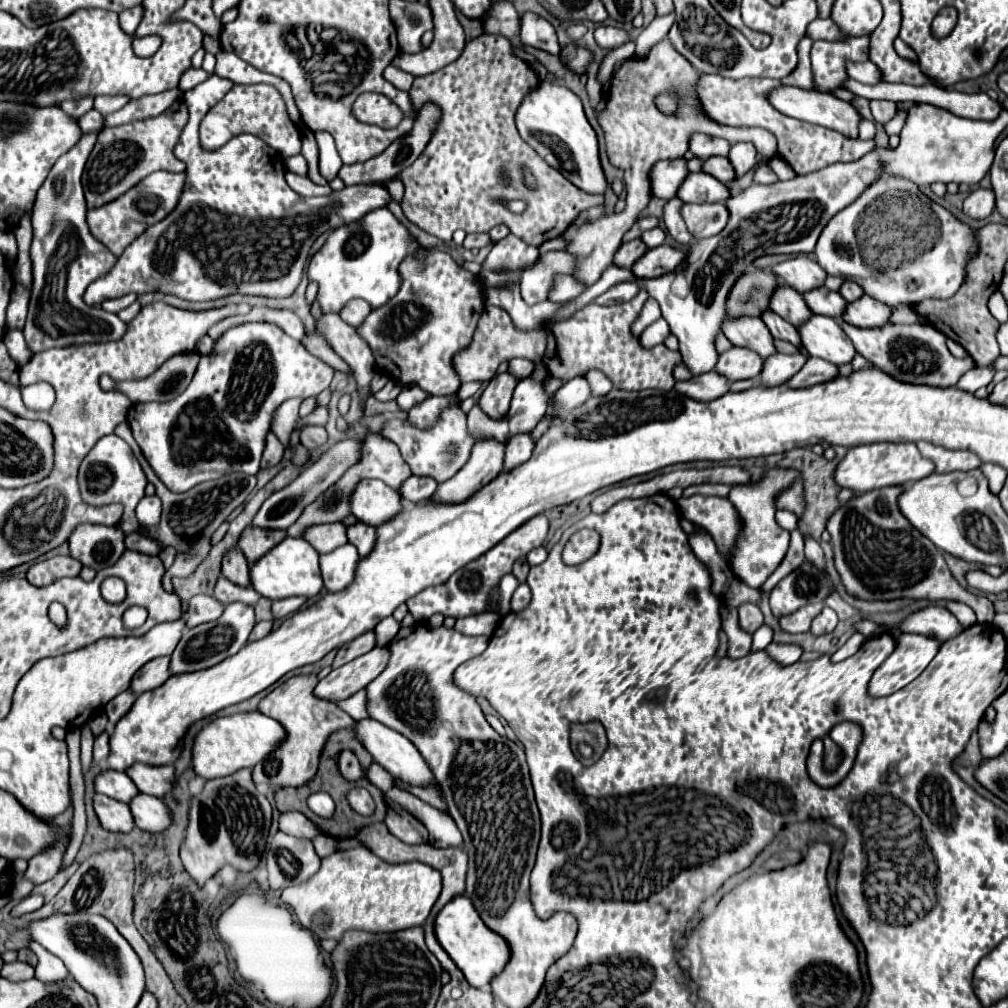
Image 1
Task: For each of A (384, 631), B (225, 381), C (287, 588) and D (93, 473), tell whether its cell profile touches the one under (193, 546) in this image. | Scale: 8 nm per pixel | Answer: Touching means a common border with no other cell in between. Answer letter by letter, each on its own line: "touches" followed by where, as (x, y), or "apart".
A: apart
B: touches (199, 483)
C: apart
D: touches (133, 455)

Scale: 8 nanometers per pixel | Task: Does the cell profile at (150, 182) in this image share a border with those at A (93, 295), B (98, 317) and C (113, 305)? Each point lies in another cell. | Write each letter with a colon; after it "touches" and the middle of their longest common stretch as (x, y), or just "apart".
A: touches (160, 219)
B: touches (95, 237)
C: apart

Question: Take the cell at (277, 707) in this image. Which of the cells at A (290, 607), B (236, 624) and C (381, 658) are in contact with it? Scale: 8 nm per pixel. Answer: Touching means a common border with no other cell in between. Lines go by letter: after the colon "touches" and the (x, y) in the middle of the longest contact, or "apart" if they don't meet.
A: apart
B: apart
C: touches (320, 697)

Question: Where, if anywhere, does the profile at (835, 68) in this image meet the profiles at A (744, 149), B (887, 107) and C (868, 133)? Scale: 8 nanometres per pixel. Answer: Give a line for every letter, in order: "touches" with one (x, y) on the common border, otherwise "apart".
A: apart
B: apart
C: apart

